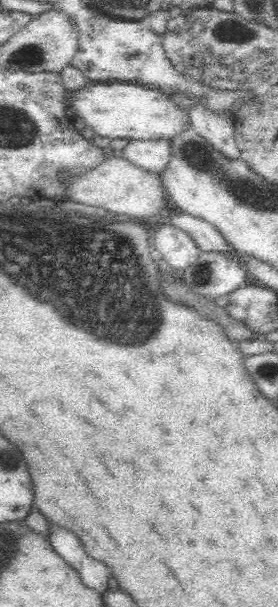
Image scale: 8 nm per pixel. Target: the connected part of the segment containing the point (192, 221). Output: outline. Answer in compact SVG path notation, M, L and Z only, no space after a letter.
M183 213L174 214L168 220L174 221L184 231L190 233L202 252L226 254L226 256L230 256L232 260L236 261L236 264L246 273L251 268L247 263L248 257L242 251L238 251L233 245L230 245L222 232L207 221L194 216L186 216Z

